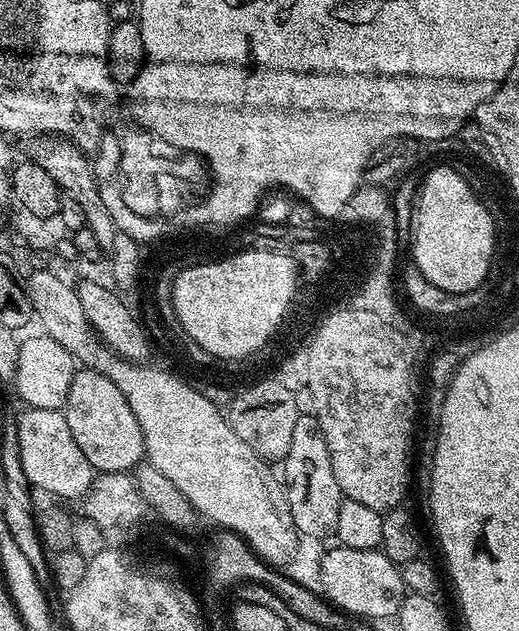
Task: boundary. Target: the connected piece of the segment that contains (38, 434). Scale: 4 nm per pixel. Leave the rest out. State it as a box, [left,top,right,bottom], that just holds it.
[16,407,94,502]

